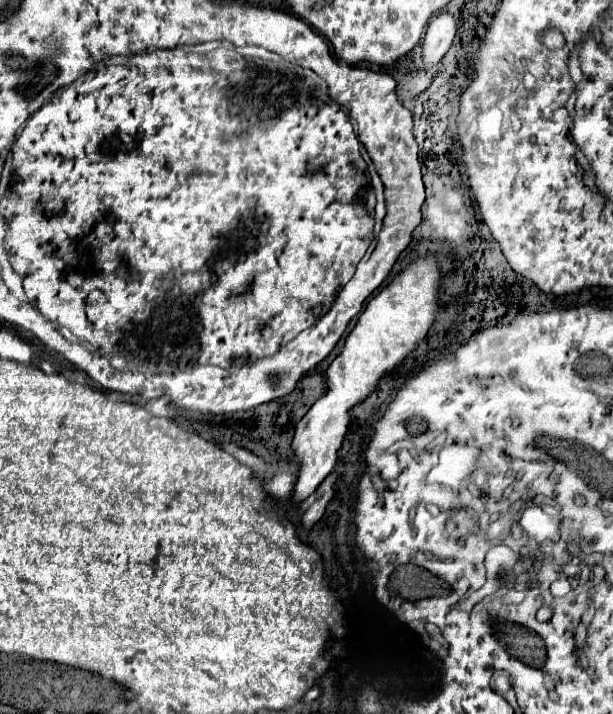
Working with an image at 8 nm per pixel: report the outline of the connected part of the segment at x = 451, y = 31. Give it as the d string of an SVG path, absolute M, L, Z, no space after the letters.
M442 12L434 16L424 36L424 52L422 52L424 62L428 66L438 64L448 52L454 36L456 36L456 18L450 12Z

